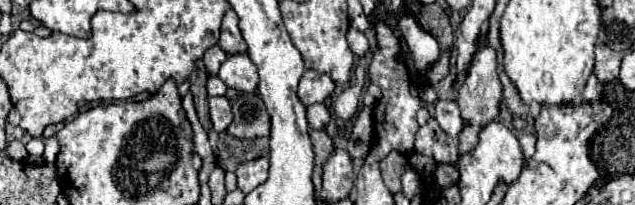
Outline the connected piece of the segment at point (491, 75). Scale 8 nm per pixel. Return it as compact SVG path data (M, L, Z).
M481 33L479 35L479 47L477 47L473 59L471 59L469 71L465 73L465 77L463 77L461 85L459 85L459 95L457 95L457 105L459 105L461 117L465 121L465 127L457 135L457 139L459 139L459 143L457 143L459 155L465 155L467 151L475 149L475 143L479 141L477 139L479 131L499 115L501 99L503 99L503 85L501 85L501 81L497 77L497 53L487 43L487 35Z

